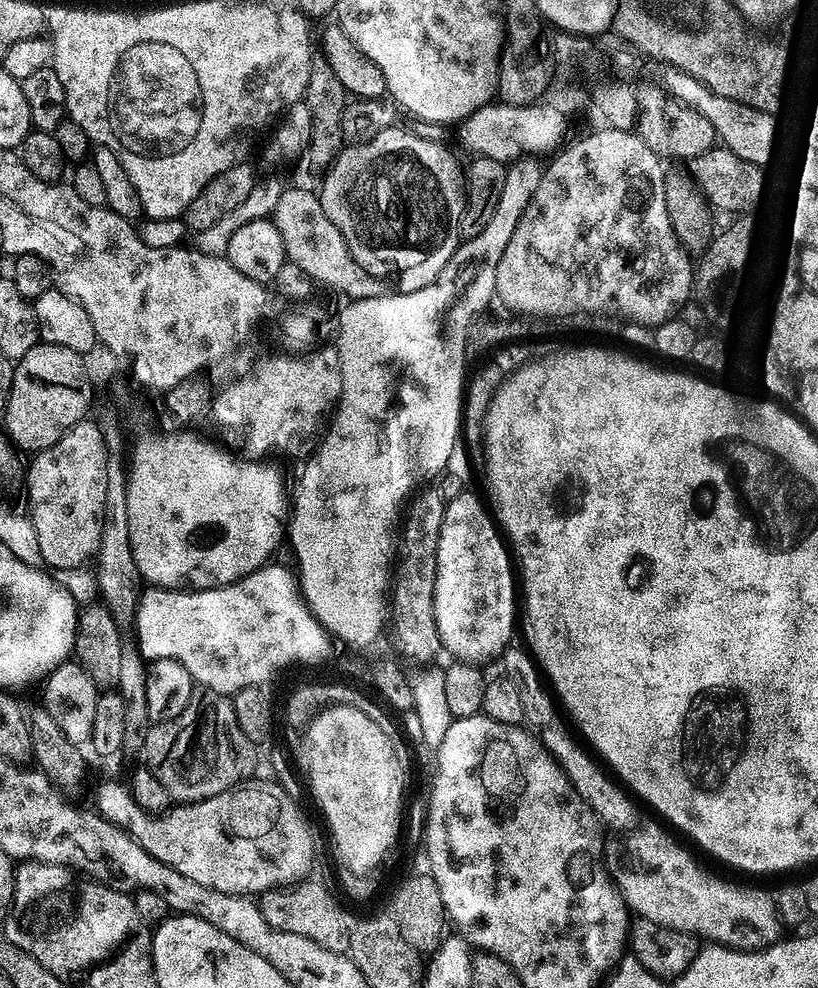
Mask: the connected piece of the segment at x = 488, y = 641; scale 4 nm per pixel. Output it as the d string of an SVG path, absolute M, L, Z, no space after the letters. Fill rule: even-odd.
M471 490L462 491L452 501L445 503L442 530L438 538L438 570L434 578L434 622L438 626L438 634L440 635L443 651L445 653L449 652L452 658L455 658L457 661L477 666L484 666L487 660L494 659L495 661L497 658L503 656L505 649L513 643L512 627L516 624L516 612L518 616L518 584L517 581L516 584L512 581L512 572L514 576L514 564L513 561L512 564L508 561L509 549L506 547L505 537L502 535L497 521L493 519L490 512L489 516L490 517L488 517L487 510L484 509L483 502L480 501Z

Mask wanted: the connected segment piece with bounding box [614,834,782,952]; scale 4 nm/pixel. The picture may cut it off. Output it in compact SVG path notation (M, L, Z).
M632 834L627 837L624 865L620 873L615 873L616 887L624 896L624 903L639 919L649 920L679 932L690 935L704 942L724 944L727 948L737 948L739 952L755 952L758 948L769 948L782 936L780 916L776 913L776 901L767 896L760 888L743 888L740 884L731 884L712 872L707 872L690 853L676 844L660 844L656 836Z

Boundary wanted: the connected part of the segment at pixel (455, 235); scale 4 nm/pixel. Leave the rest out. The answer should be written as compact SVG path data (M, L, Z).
M393 126L369 140L349 143L323 176L324 189L319 189L318 195L326 218L338 226L338 234L342 234L354 262L380 281L392 283L396 292L413 292L430 286L460 247L460 219L464 209L462 168L446 149L435 148L422 137Z

